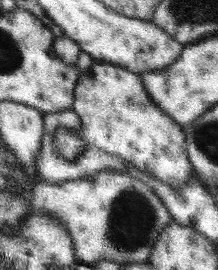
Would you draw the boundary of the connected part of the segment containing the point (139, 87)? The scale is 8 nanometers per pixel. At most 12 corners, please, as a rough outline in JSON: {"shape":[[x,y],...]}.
{"shape":[[94,60],[79,76],[81,128],[54,148],[98,147],[170,187],[192,177],[183,125],[140,75]]}

